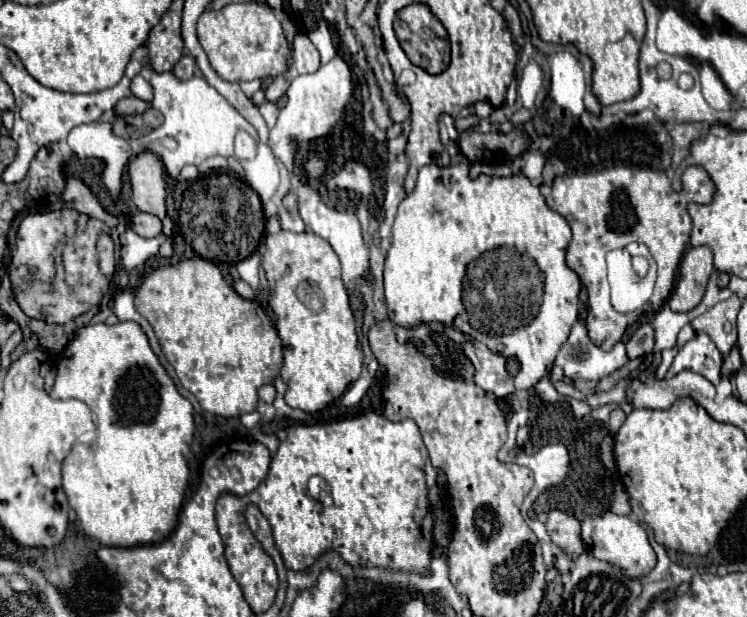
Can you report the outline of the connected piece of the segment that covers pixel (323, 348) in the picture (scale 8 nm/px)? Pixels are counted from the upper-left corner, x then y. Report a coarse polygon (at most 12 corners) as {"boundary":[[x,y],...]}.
{"boundary":[[266,236],[290,408],[360,378],[340,260],[320,236]]}

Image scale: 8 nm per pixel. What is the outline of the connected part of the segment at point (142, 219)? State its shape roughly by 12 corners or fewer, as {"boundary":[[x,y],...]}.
{"boundary":[[134,214],[132,230],[144,238],[162,232],[162,222],[154,214]]}

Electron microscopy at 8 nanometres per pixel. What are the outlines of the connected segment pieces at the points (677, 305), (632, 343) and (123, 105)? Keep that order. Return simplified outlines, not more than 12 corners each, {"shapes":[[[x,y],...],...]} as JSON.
{"shapes":[[[690,248],[668,298],[674,312],[698,306],[712,272],[712,252]],[[642,324],[626,342],[630,360],[652,352],[654,330]],[[130,96],[114,106],[116,116],[142,114],[146,102]]]}

